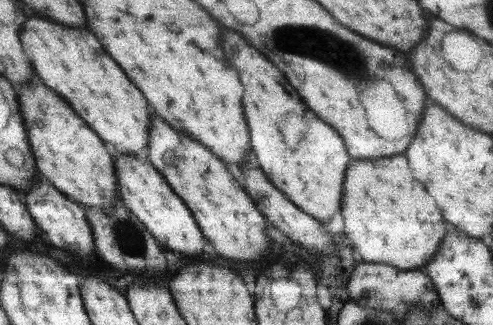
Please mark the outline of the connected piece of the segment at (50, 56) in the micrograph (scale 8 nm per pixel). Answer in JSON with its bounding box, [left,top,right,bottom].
[21,16,151,157]

